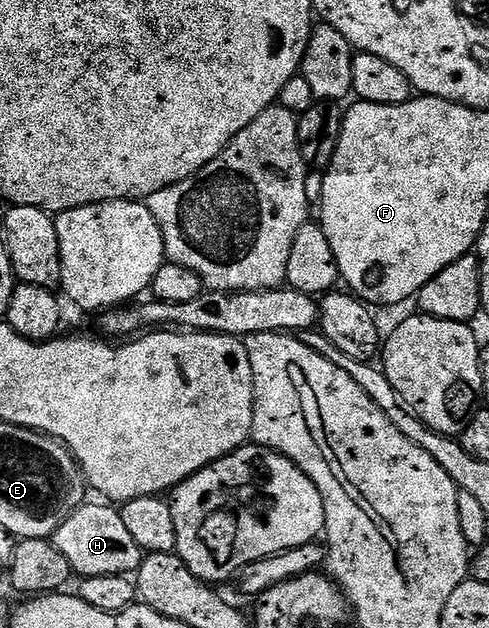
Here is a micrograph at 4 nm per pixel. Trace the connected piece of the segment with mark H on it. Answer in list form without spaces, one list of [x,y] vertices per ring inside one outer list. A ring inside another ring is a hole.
[[[84,504],[79,507],[65,524],[53,536],[55,547],[69,560],[72,571],[83,578],[93,576],[109,576],[110,574],[130,575],[139,569],[144,560],[144,553],[139,549],[137,540],[125,529],[119,510],[114,505],[91,506]]]

